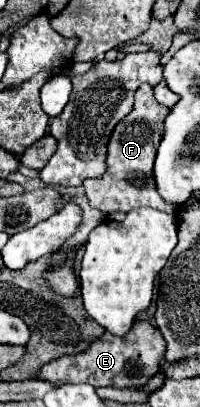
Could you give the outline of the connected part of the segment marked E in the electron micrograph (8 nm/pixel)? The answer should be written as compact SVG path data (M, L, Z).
M136 321L128 337L112 337L110 333L104 333L84 353L60 357L44 365L44 369L40 369L38 379L46 379L56 385L90 383L94 387L140 387L146 385L152 375L158 373L158 363L162 357L164 357L162 333L148 321Z

